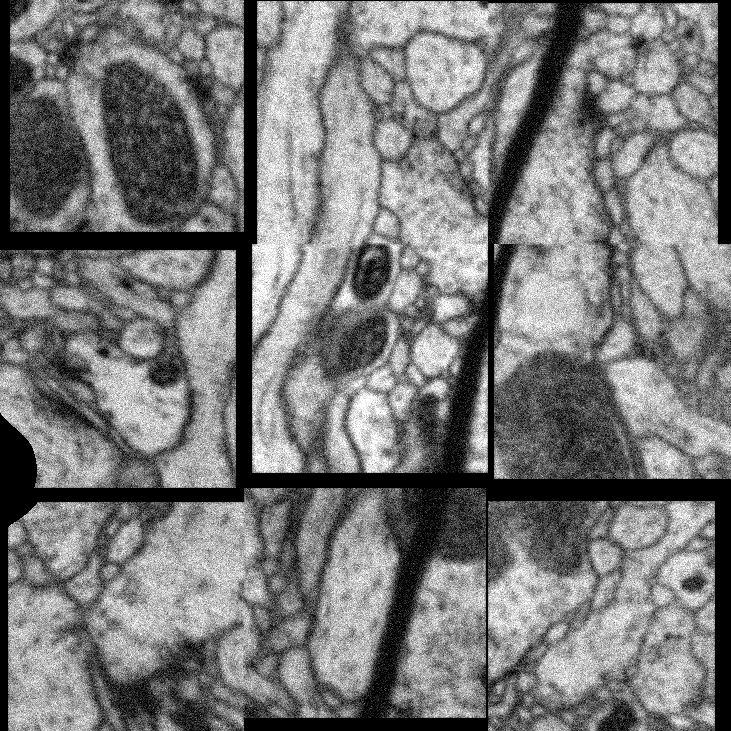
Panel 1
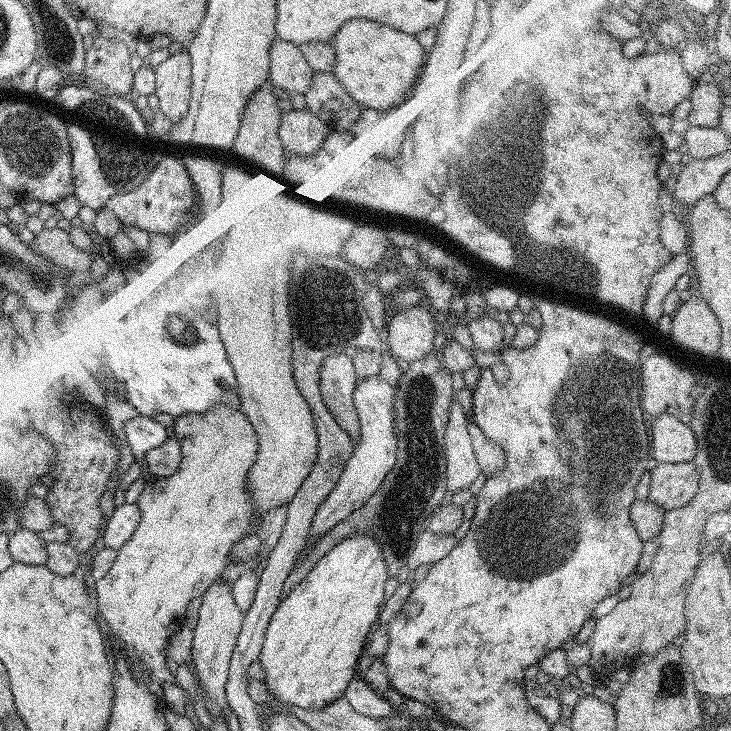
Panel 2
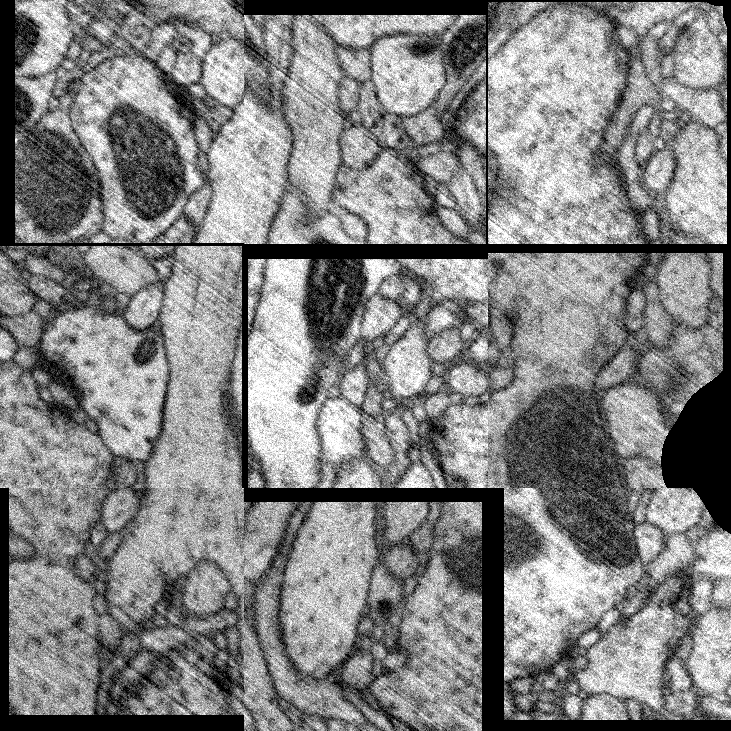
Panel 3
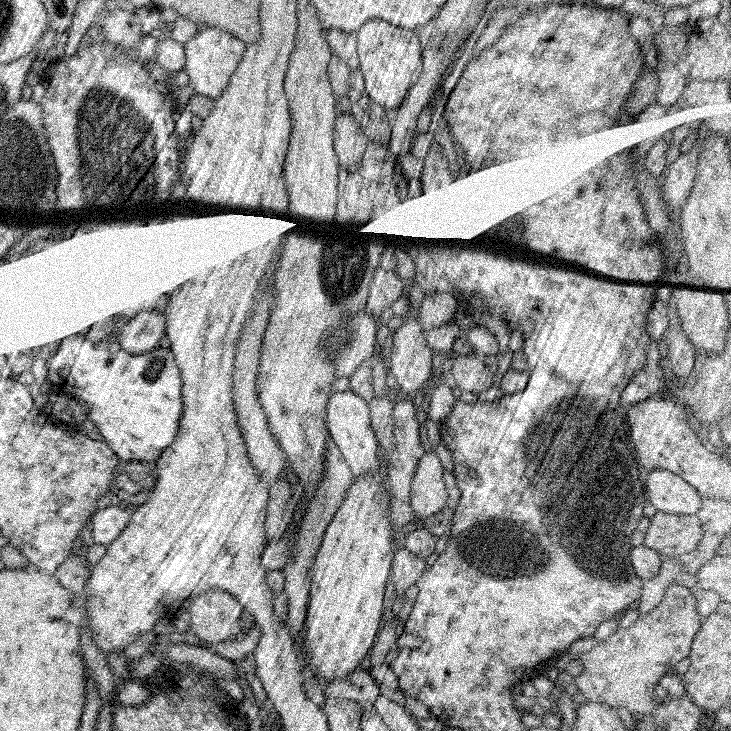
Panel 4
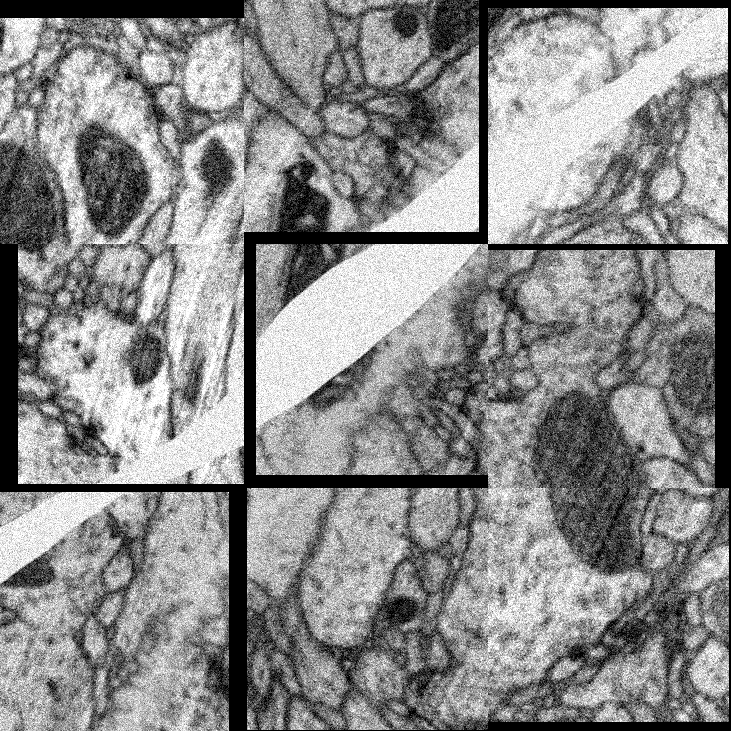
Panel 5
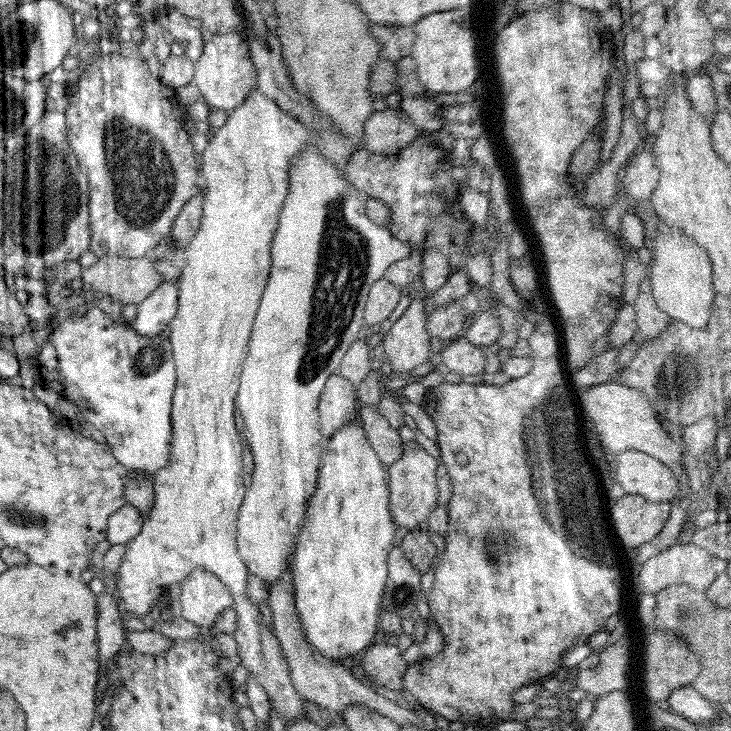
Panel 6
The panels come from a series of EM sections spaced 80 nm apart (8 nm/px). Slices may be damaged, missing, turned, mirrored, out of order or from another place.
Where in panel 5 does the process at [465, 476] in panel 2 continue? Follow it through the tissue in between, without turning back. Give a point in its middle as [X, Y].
[436, 508]

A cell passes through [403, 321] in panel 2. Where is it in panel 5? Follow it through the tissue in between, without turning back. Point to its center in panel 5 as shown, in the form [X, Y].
[441, 342]

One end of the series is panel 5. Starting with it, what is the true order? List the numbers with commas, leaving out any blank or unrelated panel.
5, 6, 3, 4, 1, 2

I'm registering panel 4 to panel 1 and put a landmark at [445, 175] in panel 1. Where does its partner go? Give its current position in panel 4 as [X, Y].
[394, 188]

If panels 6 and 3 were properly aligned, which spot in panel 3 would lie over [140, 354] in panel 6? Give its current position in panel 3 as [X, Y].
[136, 343]

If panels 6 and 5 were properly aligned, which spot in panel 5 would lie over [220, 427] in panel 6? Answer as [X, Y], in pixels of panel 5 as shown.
[225, 463]

